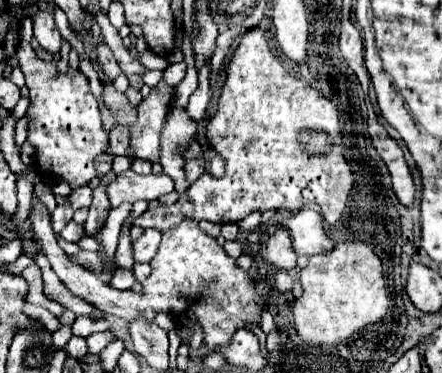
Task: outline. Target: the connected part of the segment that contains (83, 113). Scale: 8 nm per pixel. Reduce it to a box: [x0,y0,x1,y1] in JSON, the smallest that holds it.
[17,41,109,189]

